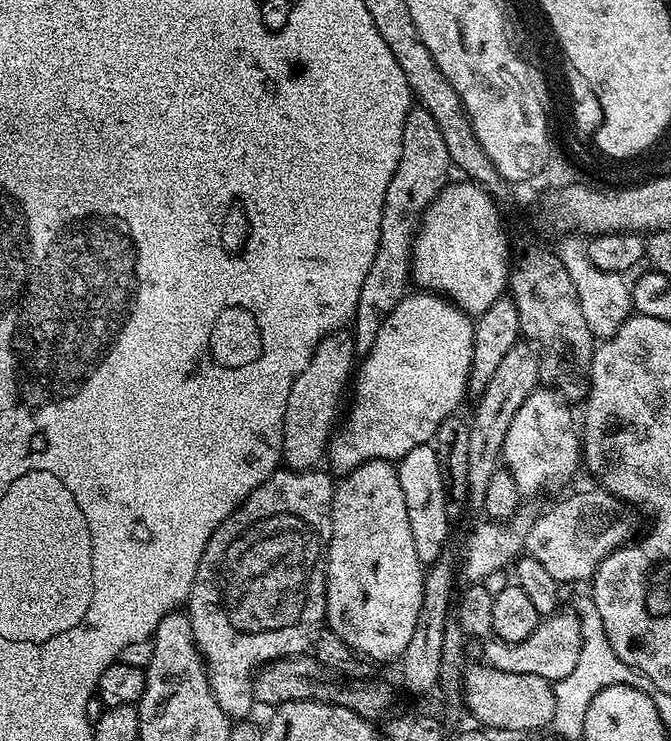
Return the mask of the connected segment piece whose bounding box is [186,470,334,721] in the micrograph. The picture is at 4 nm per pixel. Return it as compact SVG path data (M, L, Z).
M277 470L273 476L266 478L266 482L262 482L262 486L253 490L251 498L245 500L238 511L230 514L230 518L226 518L222 522L222 526L218 526L214 530L214 534L210 534L210 542L206 542L206 550L202 550L202 562L198 562L198 574L194 574L194 586L186 601L186 612L192 622L192 633L196 639L196 645L200 647L200 655L203 656L208 669L208 684L218 698L218 704L222 706L224 713L233 721L243 720L251 714L254 703L254 673L264 668L269 662L296 656L296 614L300 618L300 614L306 612L306 608L302 608L306 604L302 604L300 600L296 602L296 576L312 576L314 574L314 578L318 578L320 558L322 558L322 574L328 574L328 543L332 537L334 480L331 480L333 477L327 471L325 472L324 470L309 470L307 472Z

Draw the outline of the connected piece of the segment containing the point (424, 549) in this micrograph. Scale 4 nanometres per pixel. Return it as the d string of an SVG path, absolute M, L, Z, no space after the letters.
M431 443L410 450L398 462L398 482L402 482L402 498L406 498L406 514L410 518L410 534L414 534L414 550L420 563L431 566L449 547L448 495L442 486L442 470L438 467L438 454Z

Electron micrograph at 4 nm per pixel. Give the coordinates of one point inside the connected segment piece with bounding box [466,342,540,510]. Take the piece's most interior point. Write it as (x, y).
(518, 375)

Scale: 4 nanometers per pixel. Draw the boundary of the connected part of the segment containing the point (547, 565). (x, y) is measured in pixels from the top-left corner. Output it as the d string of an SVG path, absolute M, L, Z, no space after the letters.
M576 492L544 512L522 536L527 555L533 556L557 582L588 582L611 552L633 539L632 516L623 500L609 492Z

